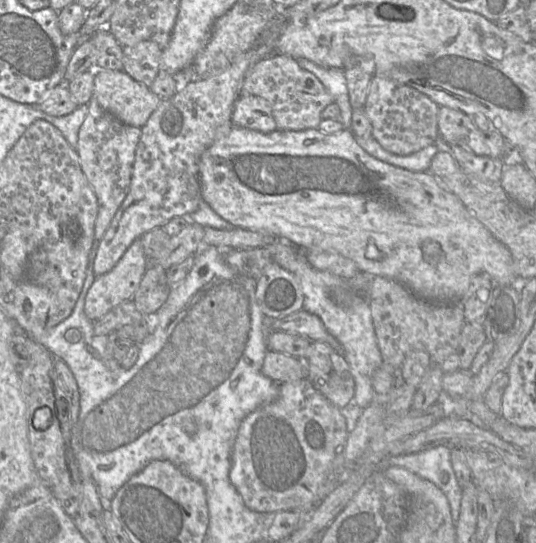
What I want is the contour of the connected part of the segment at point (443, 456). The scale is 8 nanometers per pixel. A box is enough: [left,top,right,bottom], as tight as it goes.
[379,445,462,525]

